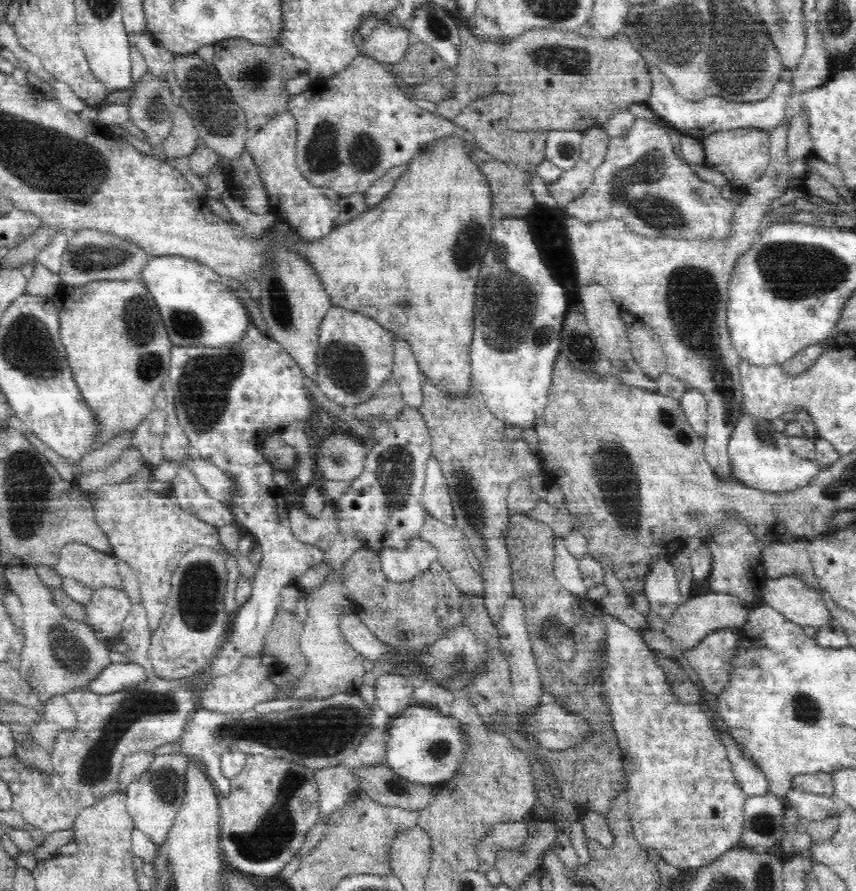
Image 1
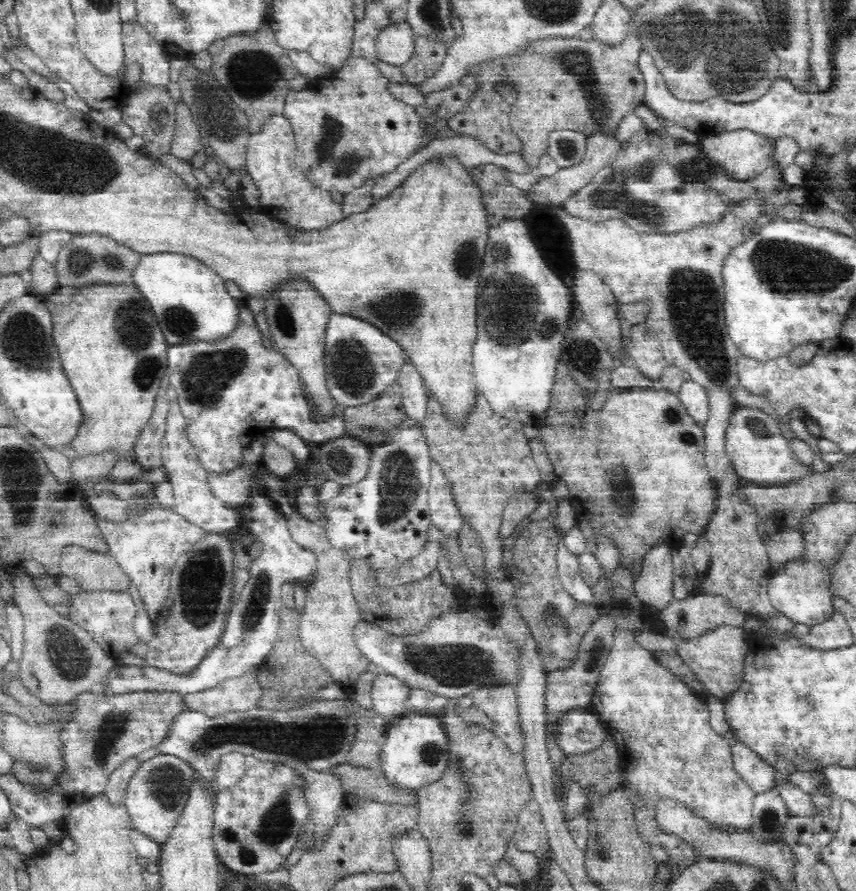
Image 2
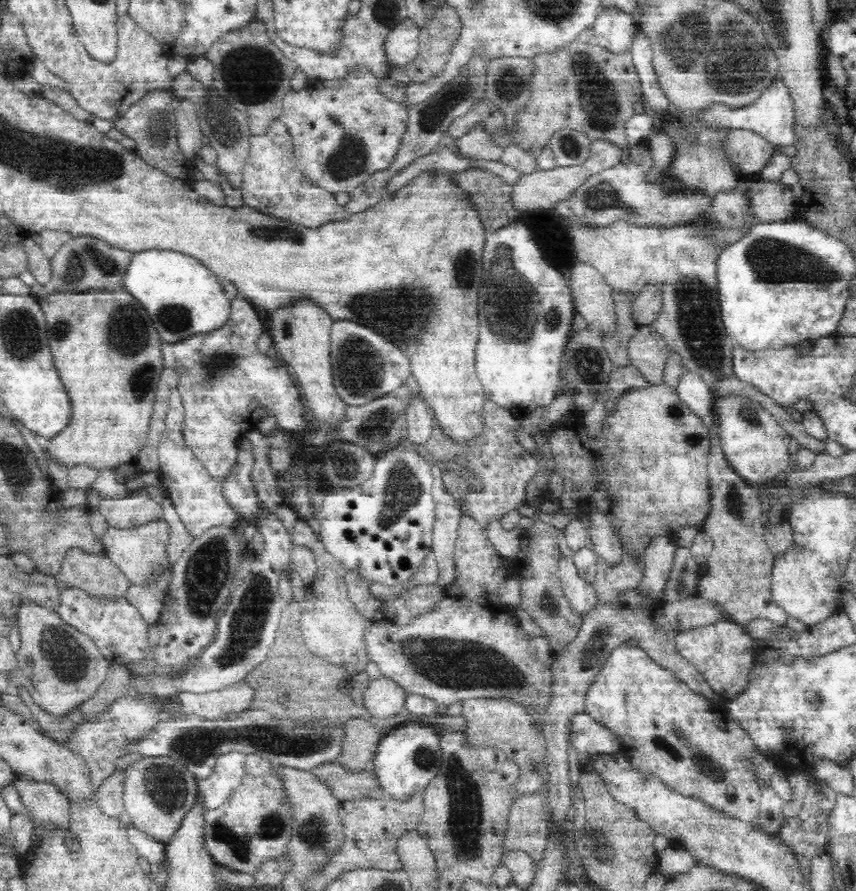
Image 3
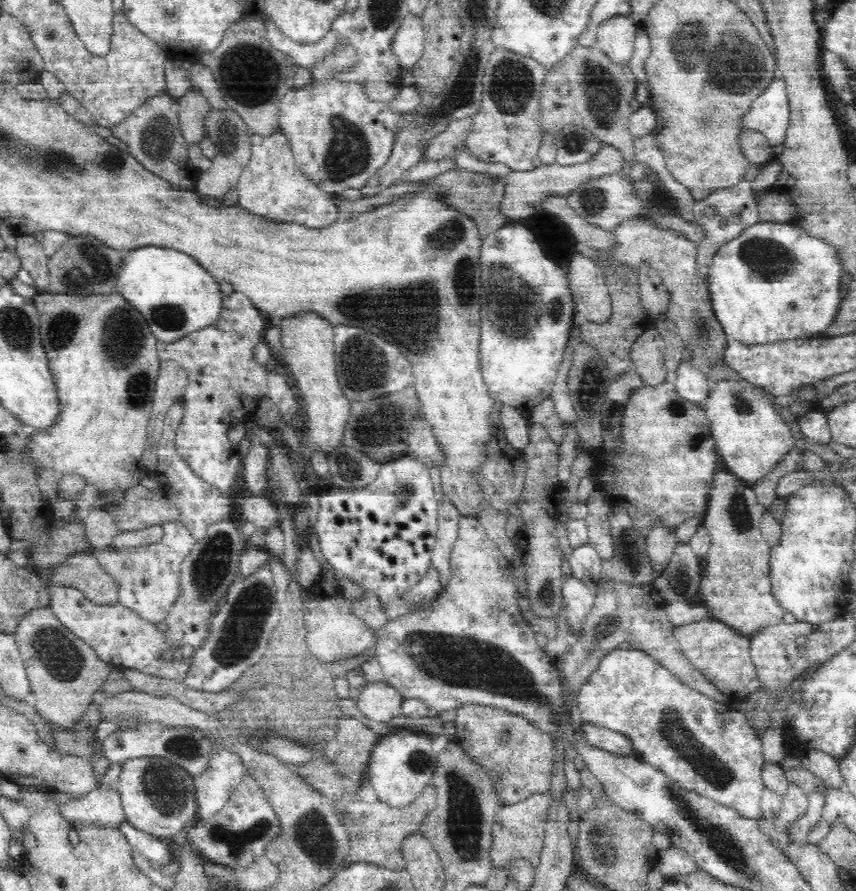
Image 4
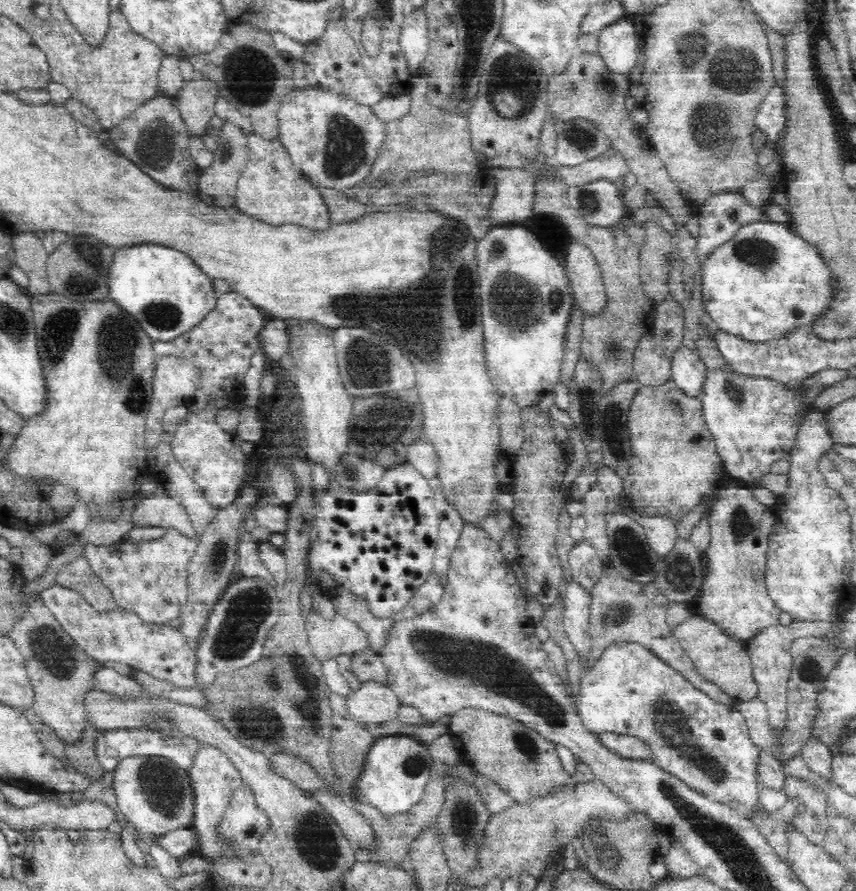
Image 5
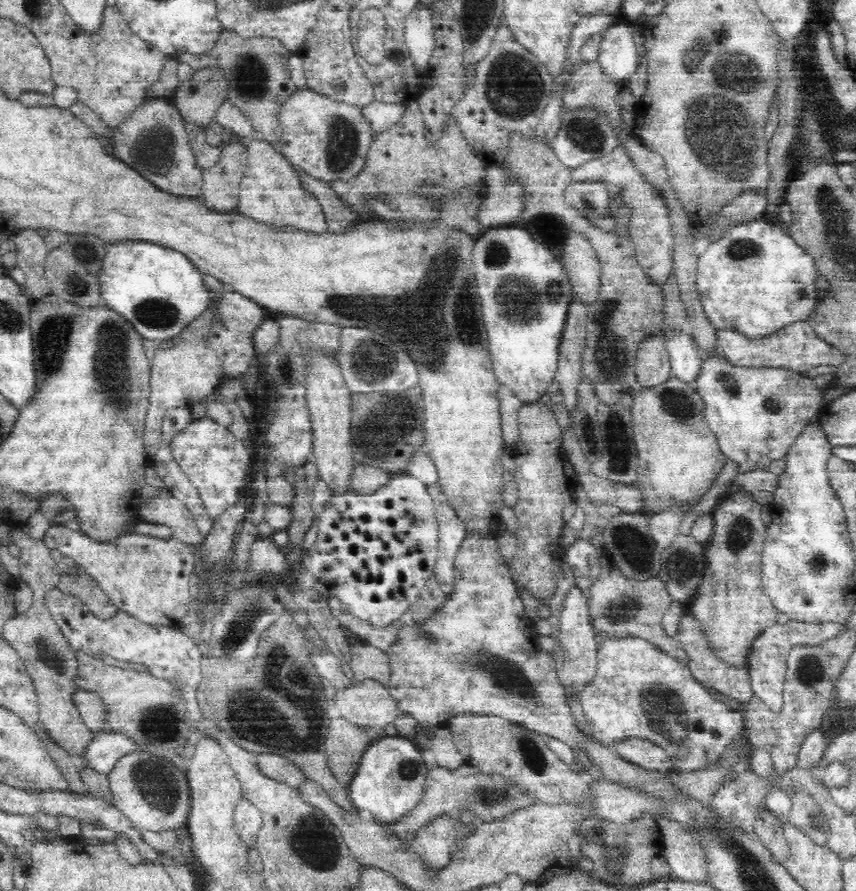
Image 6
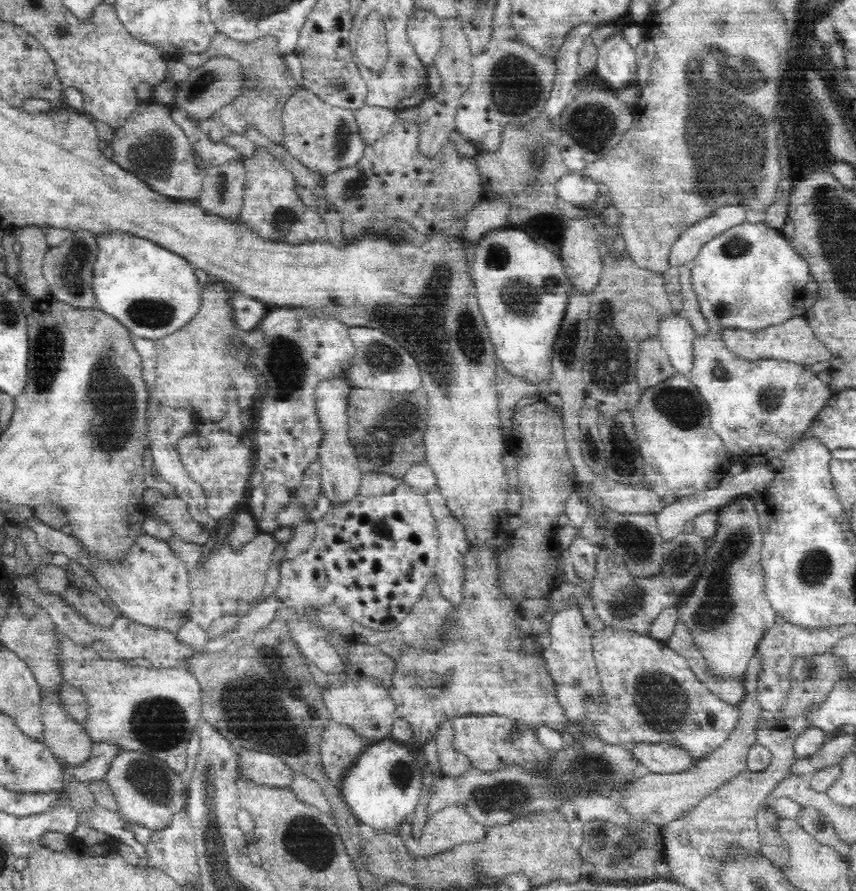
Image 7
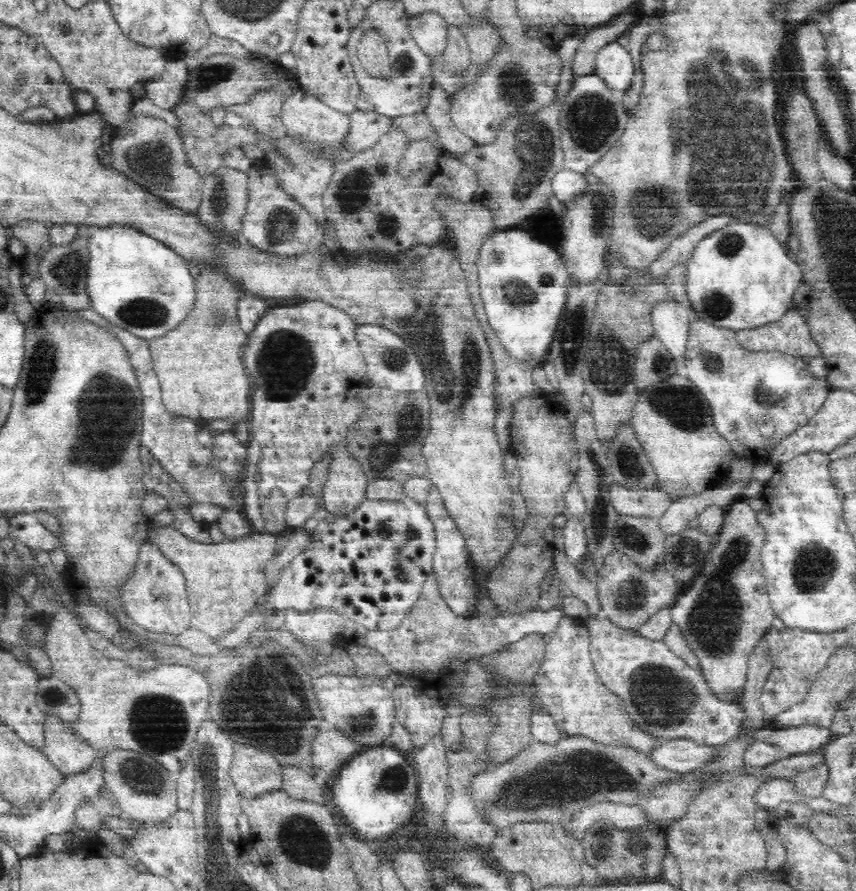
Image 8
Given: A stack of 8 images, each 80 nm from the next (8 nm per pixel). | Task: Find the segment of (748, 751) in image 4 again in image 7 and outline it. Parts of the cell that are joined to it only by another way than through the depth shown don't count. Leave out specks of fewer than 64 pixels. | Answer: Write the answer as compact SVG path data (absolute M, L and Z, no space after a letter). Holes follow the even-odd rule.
M606 623L591 632L592 658L606 697L610 699L607 716L599 714L601 738L609 743L629 744L632 738L641 742L679 742L695 752L711 752L728 740L739 720L736 704L720 700L688 666L687 660L672 650L665 641L658 641L630 630L618 630Z

